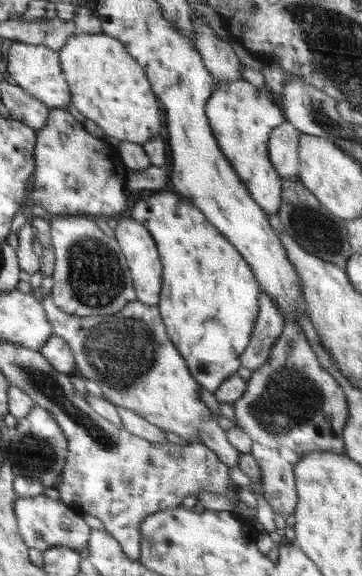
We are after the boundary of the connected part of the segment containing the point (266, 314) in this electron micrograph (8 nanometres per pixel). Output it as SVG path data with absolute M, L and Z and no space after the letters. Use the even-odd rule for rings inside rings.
M260 293L259 312L248 345L240 356L242 367L255 370L267 362L273 345L282 335L283 325L283 317L273 301L265 293Z

